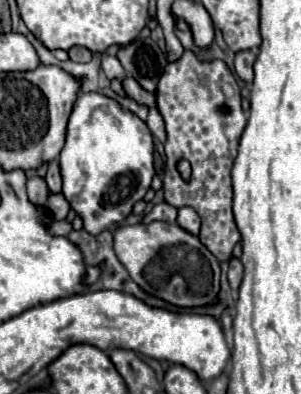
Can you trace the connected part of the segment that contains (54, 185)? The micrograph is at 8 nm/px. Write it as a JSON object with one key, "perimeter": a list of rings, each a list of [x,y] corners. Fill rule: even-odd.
{"perimeter":[[[57,161],[49,163],[45,181],[47,181],[47,187],[51,193],[61,193],[61,175],[59,175],[59,163]]]}

